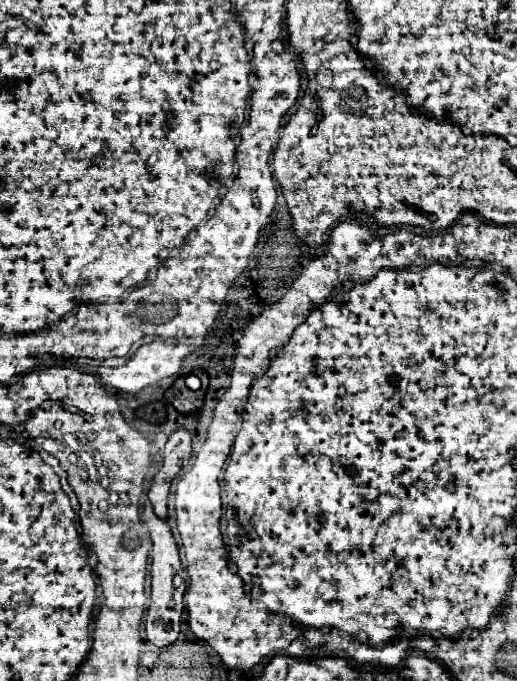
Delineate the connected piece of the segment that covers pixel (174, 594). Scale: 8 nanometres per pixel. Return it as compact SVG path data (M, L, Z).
M150 503L144 505L142 519L148 525L148 531L150 531L150 537L152 537L152 543L154 543L152 553L150 553L150 557L152 557L152 569L150 569L150 575L152 575L152 593L150 593L152 605L146 613L146 637L156 647L168 647L172 641L178 639L178 633L180 633L180 621L182 621L182 611L184 611L182 595L186 591L186 585L182 581L184 569L182 569L182 563L180 563L178 543L176 543L176 539L170 531L168 519L160 519L152 511Z

